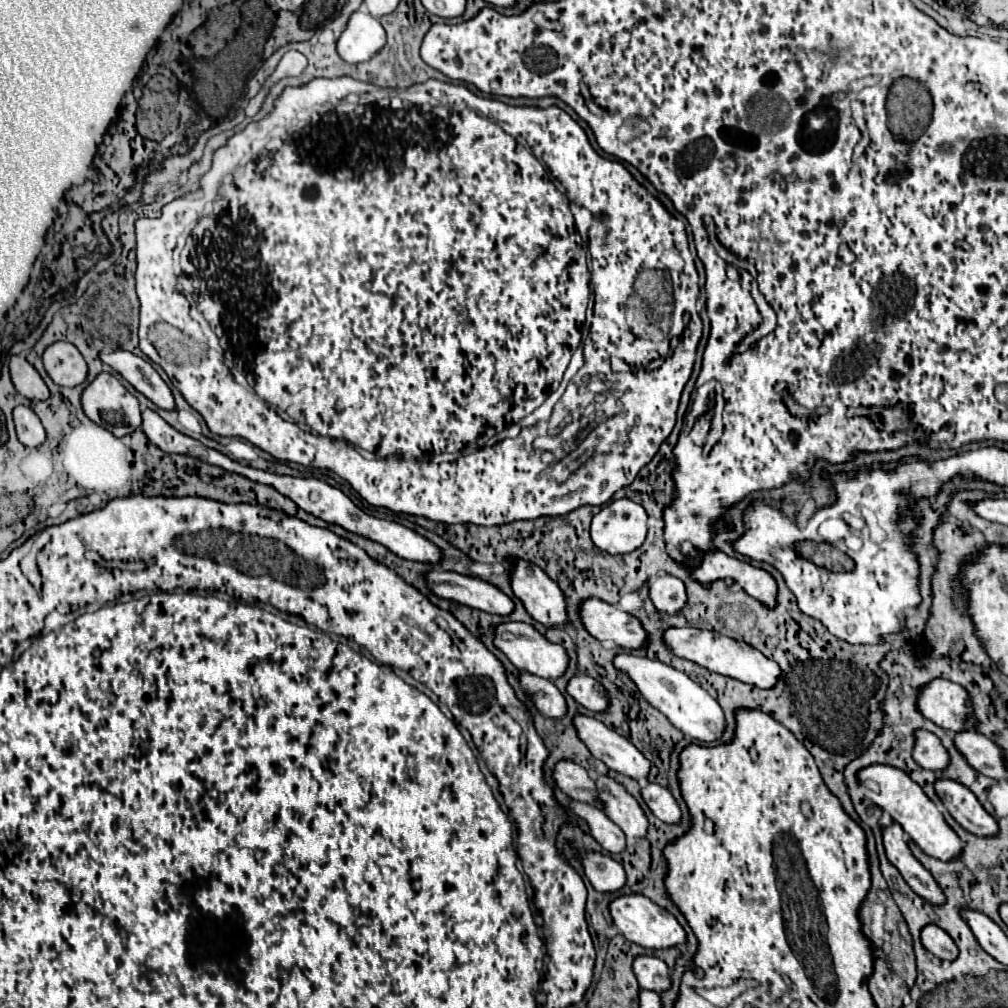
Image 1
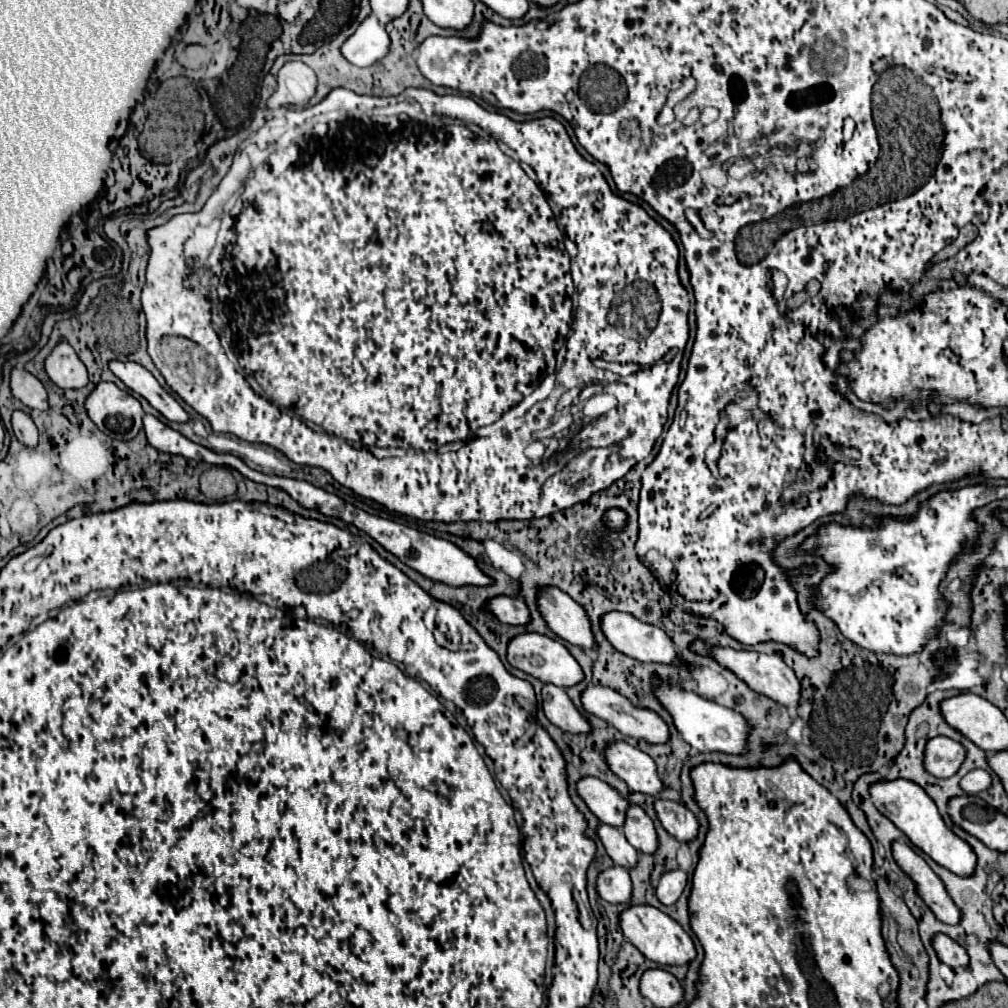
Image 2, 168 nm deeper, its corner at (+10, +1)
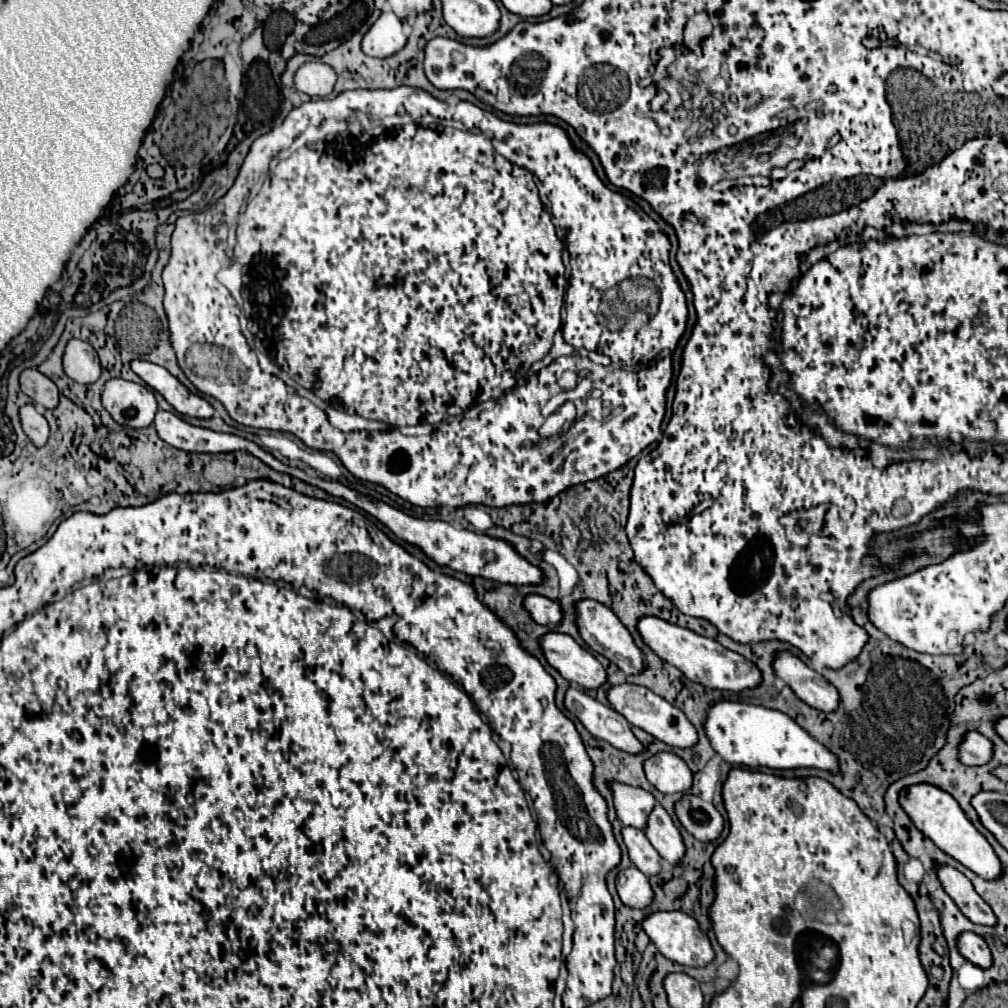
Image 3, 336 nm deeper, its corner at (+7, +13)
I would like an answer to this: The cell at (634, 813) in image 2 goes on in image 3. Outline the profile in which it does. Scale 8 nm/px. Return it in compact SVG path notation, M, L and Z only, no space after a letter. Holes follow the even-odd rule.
M658 805L654 813L650 813L650 825L646 827L646 837L664 861L668 861L674 867L680 865L686 853L686 845L682 841L678 827L674 825L672 817L666 813L662 805Z

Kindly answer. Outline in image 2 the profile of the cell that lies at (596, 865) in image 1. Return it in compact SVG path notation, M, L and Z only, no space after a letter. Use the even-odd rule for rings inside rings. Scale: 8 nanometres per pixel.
M609 867L597 875L595 889L609 903L627 903L631 897L631 879L625 867Z

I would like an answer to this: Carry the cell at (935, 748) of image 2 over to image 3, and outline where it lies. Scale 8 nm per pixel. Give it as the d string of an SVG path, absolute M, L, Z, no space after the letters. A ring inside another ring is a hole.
M970 731L960 747L960 761L966 765L986 765L994 755L994 743L980 735L978 731Z

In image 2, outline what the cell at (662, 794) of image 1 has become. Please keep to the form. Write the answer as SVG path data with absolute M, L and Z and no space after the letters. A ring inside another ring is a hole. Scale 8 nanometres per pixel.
M657 799L653 803L655 813L661 821L661 825L665 827L665 831L673 837L677 837L679 841L689 841L697 835L699 823L695 819L695 815L685 809L681 803L675 801L667 801L667 799Z

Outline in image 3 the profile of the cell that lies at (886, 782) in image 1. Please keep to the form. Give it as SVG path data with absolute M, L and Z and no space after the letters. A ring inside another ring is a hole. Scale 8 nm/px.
M920 783L920 785L908 787L906 791L900 793L900 805L908 813L908 817L914 821L914 825L928 839L932 839L946 855L954 857L956 861L960 861L964 867L968 867L970 871L974 871L976 875L980 875L986 881L994 881L994 879L1002 877L1002 873L1004 873L1002 861L994 853L988 839L972 825L972 821L966 817L966 813L958 805L958 801L950 793L946 793L934 785Z

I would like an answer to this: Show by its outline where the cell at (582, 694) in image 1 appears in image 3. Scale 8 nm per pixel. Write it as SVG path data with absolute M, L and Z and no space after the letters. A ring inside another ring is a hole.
M622 683L622 685L616 685L608 691L608 699L612 703L612 707L628 719L628 723L644 729L646 733L654 735L656 739L664 741L666 745L672 745L672 747L680 747L680 749L688 749L688 747L694 747L698 743L698 731L696 727L686 719L686 715L670 705L668 701L664 701L660 695L652 693L650 689L646 687L640 687L640 685L630 685L630 683Z

